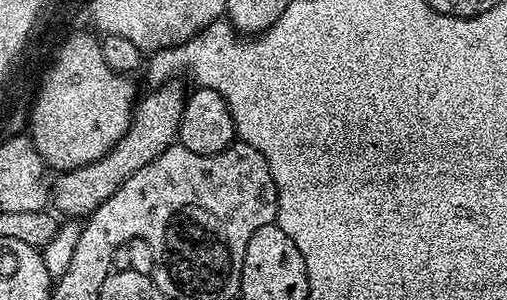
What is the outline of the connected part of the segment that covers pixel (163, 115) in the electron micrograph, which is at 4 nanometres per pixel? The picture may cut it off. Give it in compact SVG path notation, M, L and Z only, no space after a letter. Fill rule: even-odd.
M179 80L165 82L162 86L154 87L150 91L152 94L145 98L140 97L133 112L131 127L127 129L125 136L117 142L114 149L101 160L78 166L76 170L62 171L56 177L59 179L56 182L54 179L50 183L49 202L60 215L68 214L71 217L68 219L79 220L92 214L97 207L105 204L105 200L109 200L109 196L113 196L113 192L117 192L117 188L121 188L121 184L125 184L125 180L129 180L129 176L133 176L133 172L141 172L145 164L153 164L153 160L157 160L161 152L176 145L181 112L185 112L188 95L188 91L183 90L181 83L182 81Z

